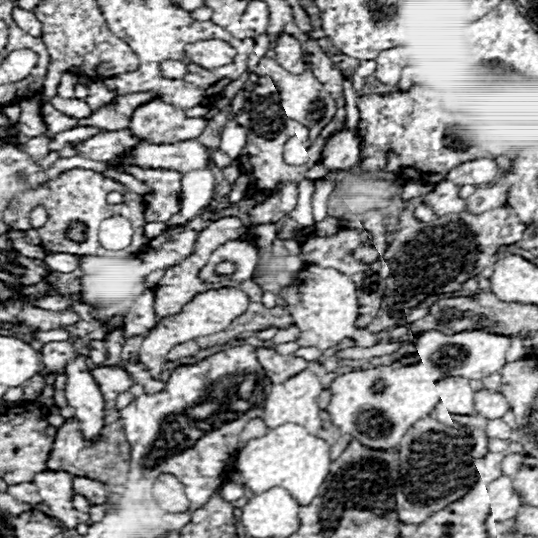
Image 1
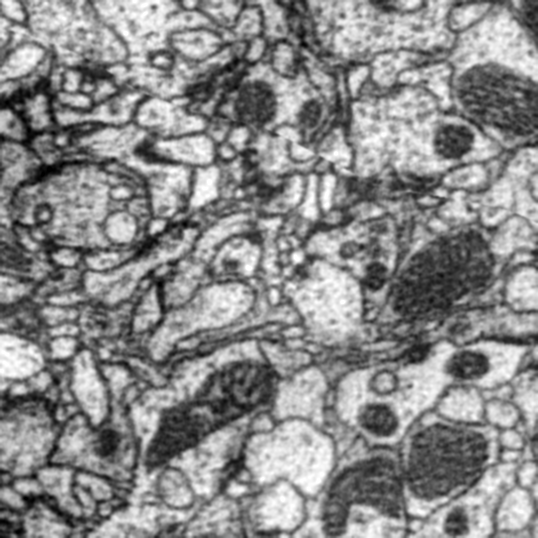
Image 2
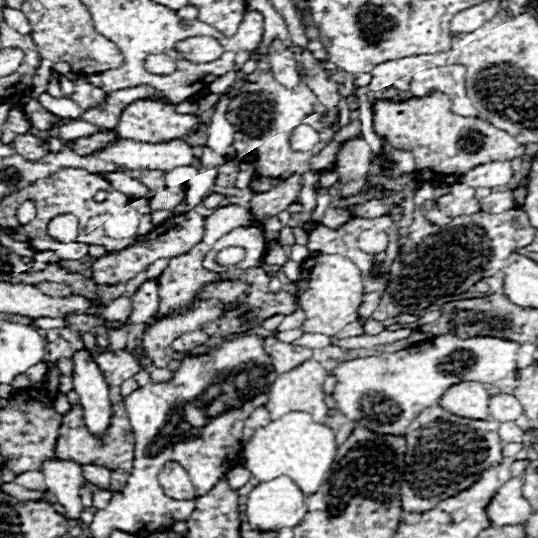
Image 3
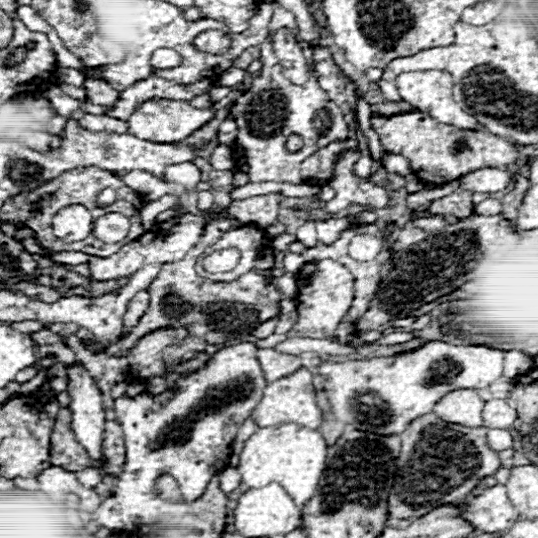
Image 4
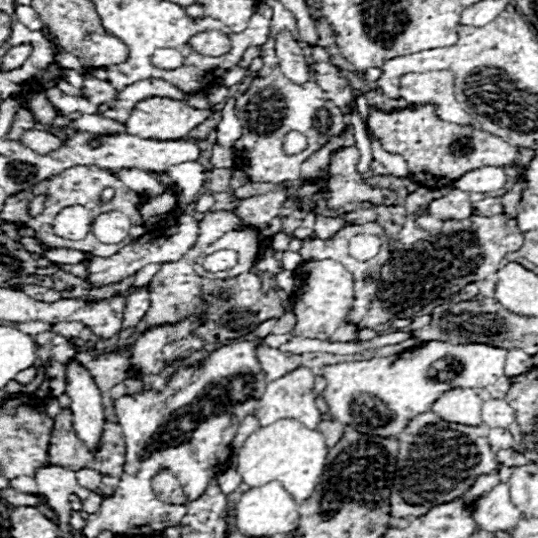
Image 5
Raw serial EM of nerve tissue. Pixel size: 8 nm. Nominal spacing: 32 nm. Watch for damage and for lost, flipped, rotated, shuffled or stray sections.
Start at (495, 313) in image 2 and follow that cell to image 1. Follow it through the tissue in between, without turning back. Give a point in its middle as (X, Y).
(451, 316)

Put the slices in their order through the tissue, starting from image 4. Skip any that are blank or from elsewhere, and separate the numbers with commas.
4, 5, 3, 1, 2

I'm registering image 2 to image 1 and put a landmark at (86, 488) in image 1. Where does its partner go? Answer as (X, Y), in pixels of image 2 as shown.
(91, 483)

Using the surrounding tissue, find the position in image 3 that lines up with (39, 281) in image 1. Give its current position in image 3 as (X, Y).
(44, 268)

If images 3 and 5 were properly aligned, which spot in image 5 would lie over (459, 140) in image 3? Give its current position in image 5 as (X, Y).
(450, 145)

